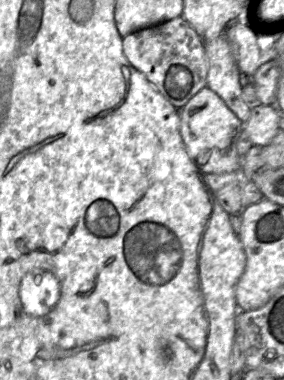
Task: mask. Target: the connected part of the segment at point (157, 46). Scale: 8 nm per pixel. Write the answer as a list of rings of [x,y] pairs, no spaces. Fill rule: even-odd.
[[[182,16],[134,31],[123,38],[122,44],[129,62],[177,109],[207,86],[204,41]]]

